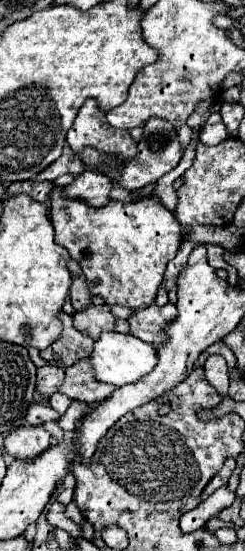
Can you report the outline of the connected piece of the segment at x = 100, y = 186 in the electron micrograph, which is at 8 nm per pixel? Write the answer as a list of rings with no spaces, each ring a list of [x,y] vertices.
[[[86,169],[84,173],[80,173],[66,187],[66,195],[72,197],[72,199],[84,199],[92,207],[104,207],[104,205],[108,205],[112,201],[108,197],[110,189],[112,189],[112,179],[110,177],[106,177],[104,173]]]

